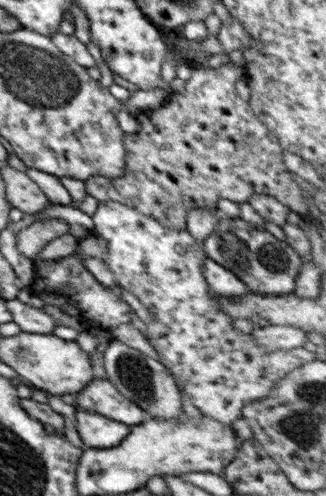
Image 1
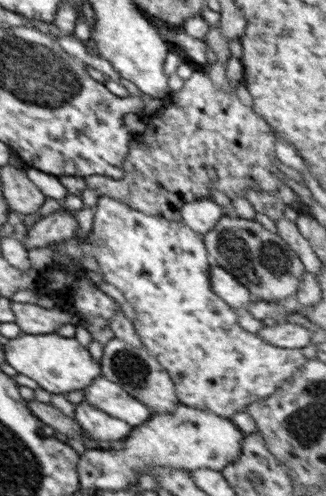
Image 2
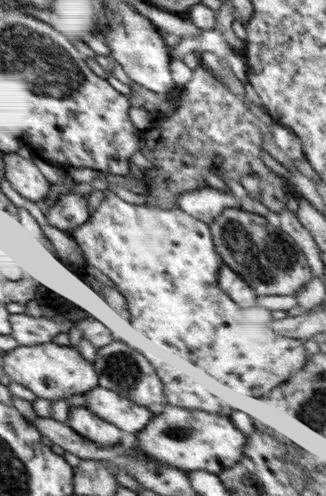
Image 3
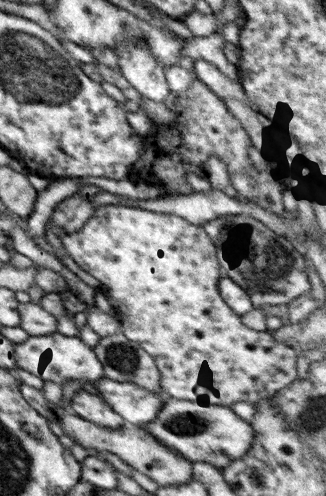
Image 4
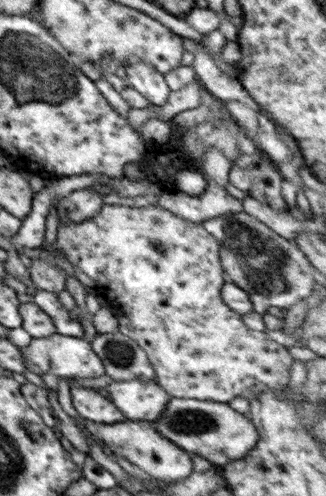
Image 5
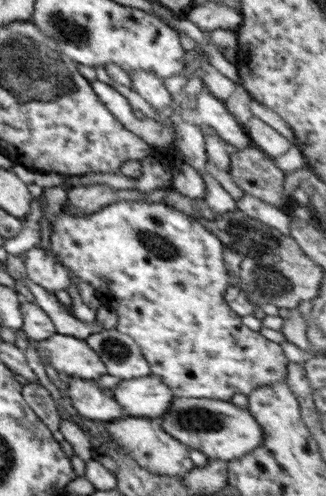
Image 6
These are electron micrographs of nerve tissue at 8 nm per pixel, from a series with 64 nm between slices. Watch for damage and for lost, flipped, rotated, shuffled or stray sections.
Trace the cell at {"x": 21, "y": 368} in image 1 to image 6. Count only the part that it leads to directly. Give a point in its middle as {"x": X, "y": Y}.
{"x": 67, "y": 354}

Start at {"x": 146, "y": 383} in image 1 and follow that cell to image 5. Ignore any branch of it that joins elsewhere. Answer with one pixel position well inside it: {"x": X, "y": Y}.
{"x": 123, "y": 359}

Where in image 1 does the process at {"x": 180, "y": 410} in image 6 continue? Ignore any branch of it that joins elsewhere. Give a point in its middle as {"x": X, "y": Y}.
{"x": 199, "y": 444}

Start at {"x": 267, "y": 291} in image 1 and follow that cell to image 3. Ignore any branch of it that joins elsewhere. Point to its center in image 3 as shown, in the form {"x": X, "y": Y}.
{"x": 271, "y": 261}

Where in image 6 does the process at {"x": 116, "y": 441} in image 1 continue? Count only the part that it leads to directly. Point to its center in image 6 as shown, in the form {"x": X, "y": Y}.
{"x": 87, "y": 397}

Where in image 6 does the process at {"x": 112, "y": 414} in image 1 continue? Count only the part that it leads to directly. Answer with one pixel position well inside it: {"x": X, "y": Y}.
{"x": 143, "y": 398}

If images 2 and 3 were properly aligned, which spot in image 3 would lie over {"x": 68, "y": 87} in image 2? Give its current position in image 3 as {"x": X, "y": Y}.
{"x": 72, "y": 80}

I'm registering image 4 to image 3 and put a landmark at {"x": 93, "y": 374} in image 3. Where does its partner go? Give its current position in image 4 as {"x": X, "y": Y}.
{"x": 98, "y": 366}

